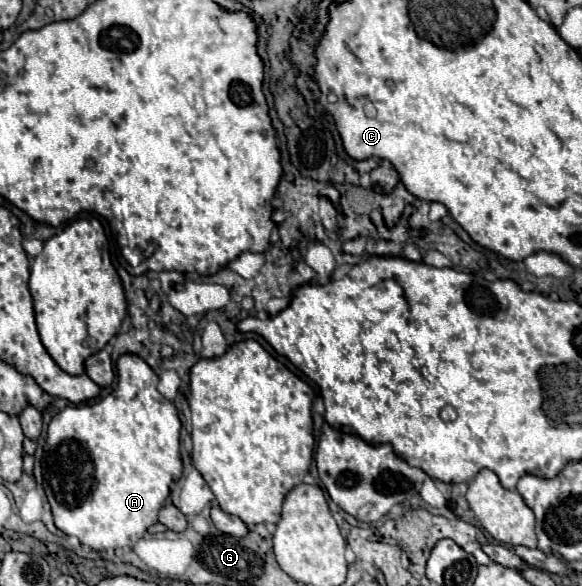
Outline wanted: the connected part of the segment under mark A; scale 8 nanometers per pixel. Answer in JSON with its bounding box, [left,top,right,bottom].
[43,355,183,551]

